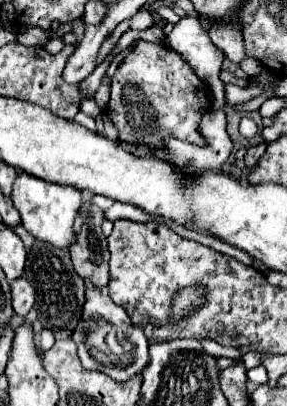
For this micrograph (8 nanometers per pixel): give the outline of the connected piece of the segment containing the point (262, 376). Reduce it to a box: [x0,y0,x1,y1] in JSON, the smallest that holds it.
[247,365,267,385]

